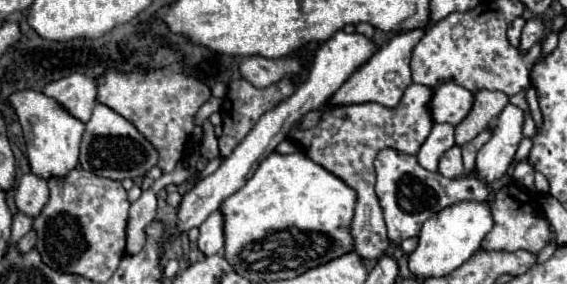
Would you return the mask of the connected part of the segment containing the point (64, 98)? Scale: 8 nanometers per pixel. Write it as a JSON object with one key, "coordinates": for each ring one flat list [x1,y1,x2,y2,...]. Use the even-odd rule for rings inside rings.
{"coordinates":[[71,73,59,81,47,83,43,93,51,95,67,113,75,115,75,119,87,123,95,105,97,85,95,79,89,79,81,73]]}

